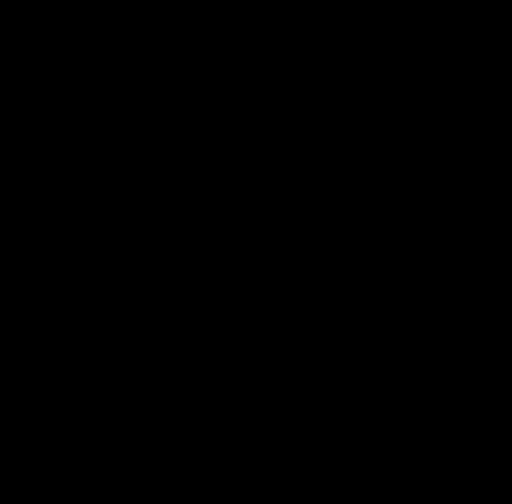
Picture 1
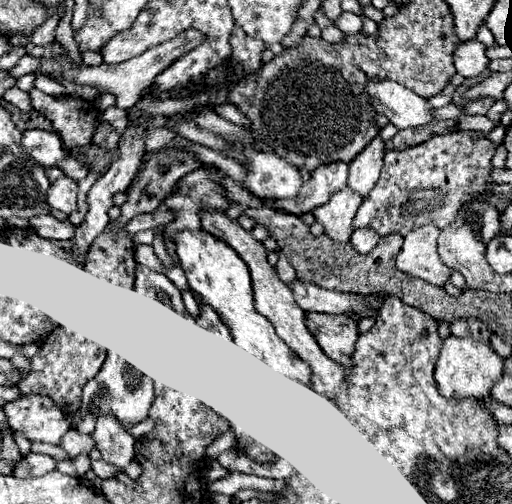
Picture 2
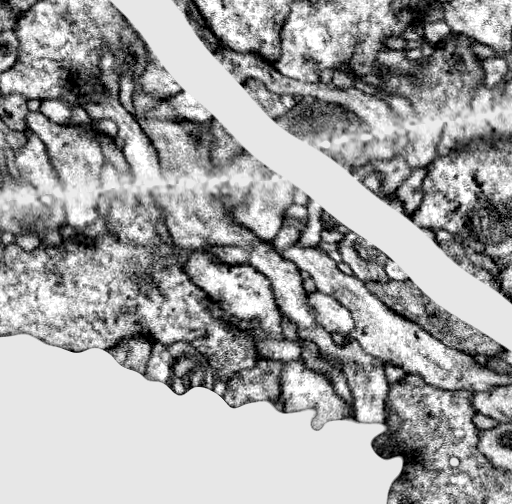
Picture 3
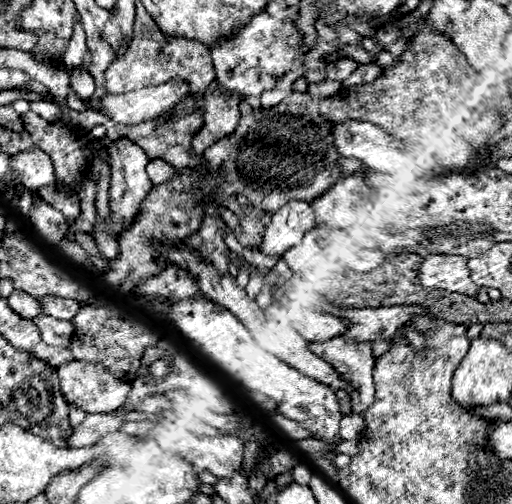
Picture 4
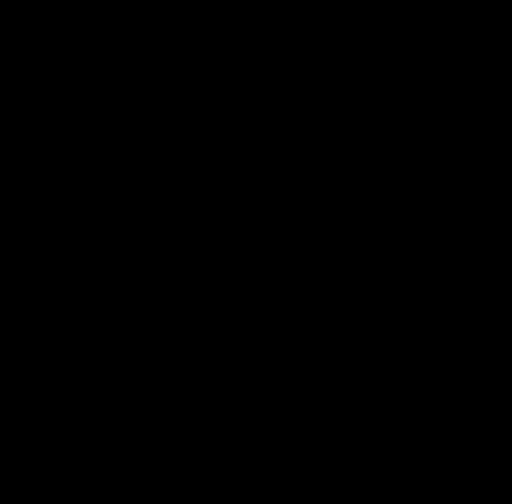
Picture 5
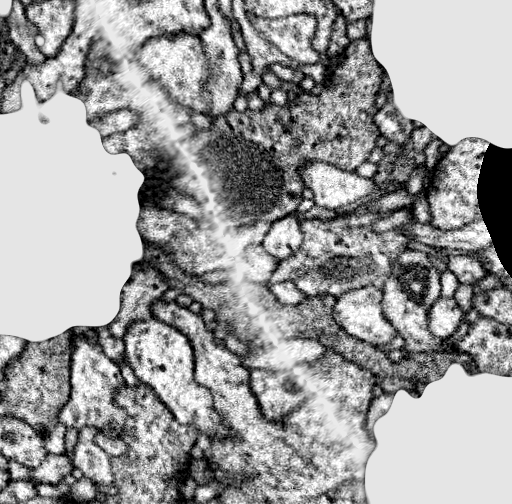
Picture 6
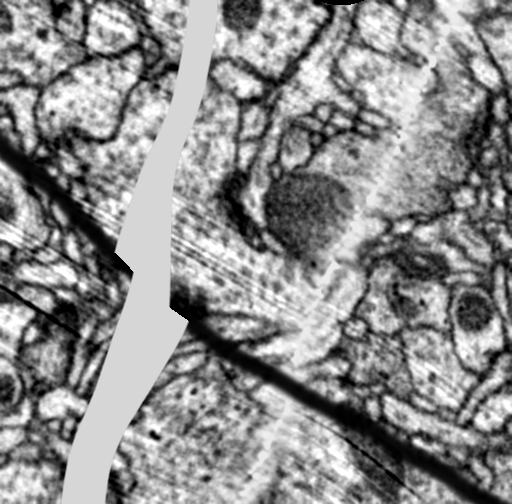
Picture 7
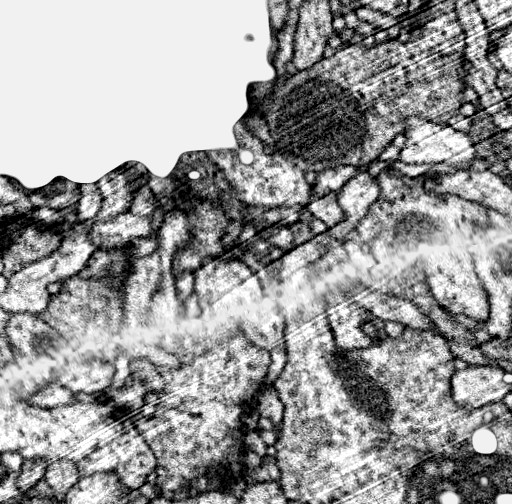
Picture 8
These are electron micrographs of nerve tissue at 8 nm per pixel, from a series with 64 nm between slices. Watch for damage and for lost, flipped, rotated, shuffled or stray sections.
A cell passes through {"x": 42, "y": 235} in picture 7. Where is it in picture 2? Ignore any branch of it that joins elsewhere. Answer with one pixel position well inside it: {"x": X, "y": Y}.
{"x": 6, "y": 183}

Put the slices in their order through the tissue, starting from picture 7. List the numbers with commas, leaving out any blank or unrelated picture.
7, 8, 6, 2, 4, 3

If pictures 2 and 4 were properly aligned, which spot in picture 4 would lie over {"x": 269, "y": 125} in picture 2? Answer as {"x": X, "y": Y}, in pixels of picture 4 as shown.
{"x": 241, "y": 173}

